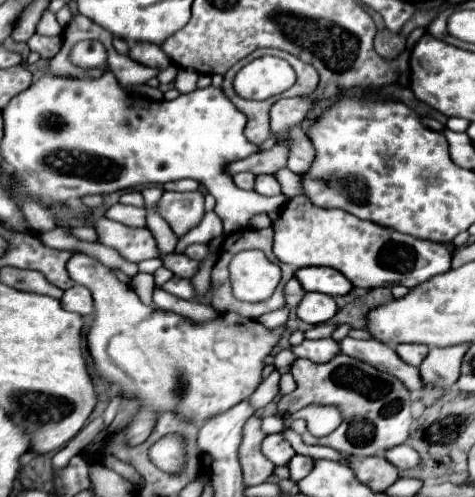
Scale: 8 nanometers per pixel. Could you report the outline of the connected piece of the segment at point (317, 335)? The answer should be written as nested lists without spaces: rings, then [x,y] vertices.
[[[323,323],[323,325],[317,325],[317,327],[313,327],[313,329],[309,329],[309,331],[305,331],[305,339],[321,339],[321,337],[329,337],[329,333],[333,333],[333,325],[327,325],[327,323]]]

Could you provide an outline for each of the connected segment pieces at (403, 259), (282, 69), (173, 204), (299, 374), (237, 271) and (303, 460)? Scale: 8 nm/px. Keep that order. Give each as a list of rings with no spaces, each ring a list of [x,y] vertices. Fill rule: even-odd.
[[[307,197],[291,199],[273,223],[275,245],[273,253],[283,263],[297,269],[311,265],[325,265],[341,271],[355,287],[375,289],[393,283],[415,287],[433,275],[449,271],[451,253],[443,243],[433,243],[381,227],[373,221],[357,219],[341,209],[323,209],[313,205]],[[337,217],[337,227],[335,227]]]
[[[261,57],[237,73],[233,86],[240,97],[262,101],[287,91],[293,83],[295,71],[287,61],[279,57]]]
[[[165,191],[157,203],[159,215],[169,223],[177,237],[183,237],[203,217],[203,191],[193,193],[169,193]]]
[[[339,353],[329,363],[311,363],[305,359],[297,359],[293,363],[293,377],[295,377],[295,391],[289,395],[283,395],[277,403],[279,415],[291,415],[299,409],[303,409],[309,403],[319,405],[337,405],[343,413],[343,423],[329,433],[327,437],[313,437],[305,421],[293,421],[291,429],[301,435],[303,443],[307,445],[325,445],[333,447],[345,455],[355,457],[369,457],[369,455],[383,455],[387,449],[403,445],[409,439],[411,431],[411,397],[405,385],[397,381],[397,377],[389,373],[381,373],[373,369],[371,365],[365,365],[363,361],[357,361],[353,357],[345,357]]]
[[[241,251],[231,261],[233,297],[241,301],[269,299],[279,279],[279,265],[271,263],[261,251]]]
[[[293,455],[291,461],[289,461],[289,475],[291,475],[291,481],[301,481],[305,475],[309,475],[309,471],[313,469],[313,459],[311,457],[303,457],[303,455]]]

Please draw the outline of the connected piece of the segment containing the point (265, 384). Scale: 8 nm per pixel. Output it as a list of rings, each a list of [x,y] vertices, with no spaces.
[[[273,371],[267,379],[263,379],[261,381],[261,385],[251,393],[251,397],[249,397],[249,405],[253,407],[253,409],[261,409],[261,407],[265,407],[275,395],[277,395],[277,383],[279,383],[279,377],[281,377],[281,373],[279,371]]]

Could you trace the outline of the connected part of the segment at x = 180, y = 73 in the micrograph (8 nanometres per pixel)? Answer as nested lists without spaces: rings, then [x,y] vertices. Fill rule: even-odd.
[[[179,67],[177,69],[177,77],[175,77],[175,87],[181,93],[189,93],[189,91],[195,89],[197,77],[199,77],[199,73],[195,73],[195,69],[183,69],[183,67]]]

